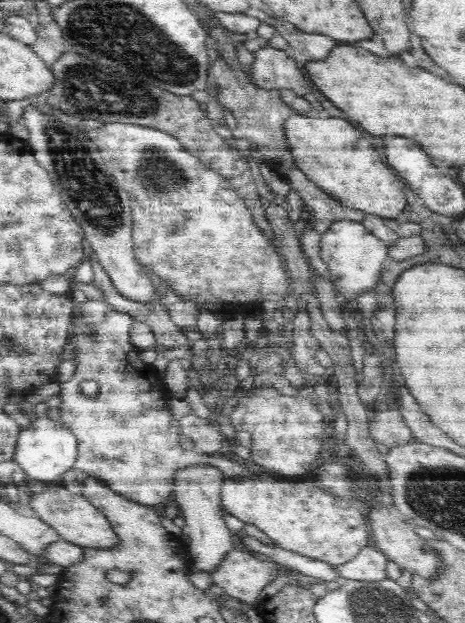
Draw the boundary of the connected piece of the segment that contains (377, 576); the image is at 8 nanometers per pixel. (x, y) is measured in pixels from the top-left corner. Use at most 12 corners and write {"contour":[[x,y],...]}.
{"contour":[[375,546],[340,564],[340,578],[388,579],[389,559]]}

